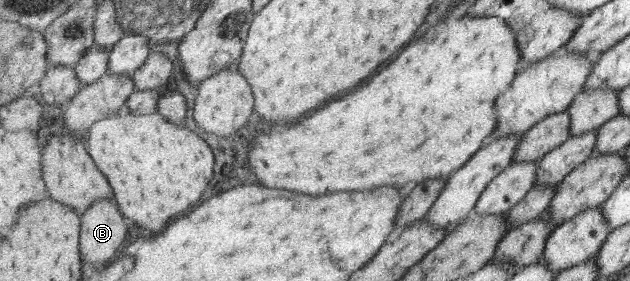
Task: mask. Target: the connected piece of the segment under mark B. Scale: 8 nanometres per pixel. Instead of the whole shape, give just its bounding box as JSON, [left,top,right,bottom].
[82,198,128,262]

